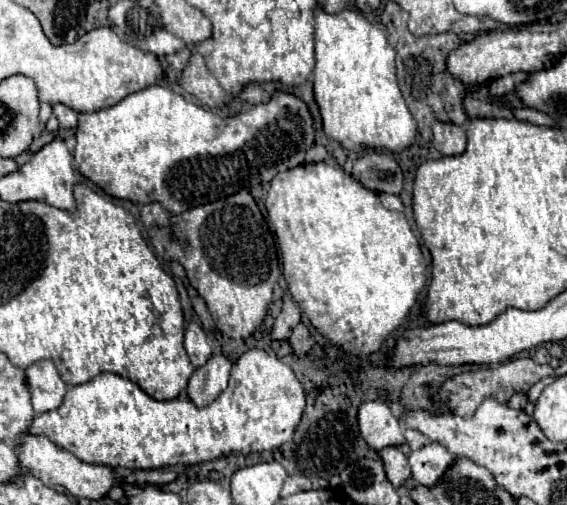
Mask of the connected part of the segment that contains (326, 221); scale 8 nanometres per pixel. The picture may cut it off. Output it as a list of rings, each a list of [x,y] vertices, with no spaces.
[[[318,162],[318,164],[300,164],[296,168],[290,168],[286,172],[280,172],[272,178],[270,182],[270,189],[268,190],[268,198],[266,198],[266,210],[268,210],[268,221],[273,232],[276,235],[279,245],[279,251],[282,259],[282,266],[284,266],[284,278],[288,282],[288,288],[294,296],[294,300],[300,304],[302,312],[310,318],[310,322],[326,336],[330,338],[338,348],[342,348],[344,352],[350,352],[354,356],[366,356],[372,354],[376,350],[380,350],[384,338],[388,334],[392,334],[404,320],[404,316],[408,314],[408,310],[412,308],[412,304],[418,298],[420,288],[426,282],[426,264],[422,258],[422,252],[418,248],[418,240],[412,234],[406,218],[402,212],[392,212],[386,210],[380,204],[380,198],[376,192],[366,190],[360,182],[356,182],[350,174],[346,174],[342,168],[338,166],[330,166],[326,162]]]

